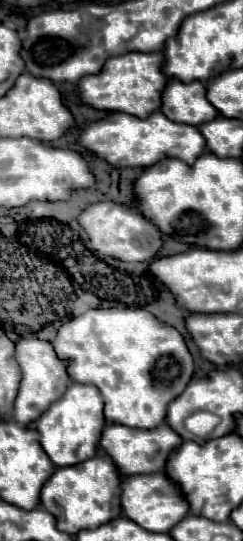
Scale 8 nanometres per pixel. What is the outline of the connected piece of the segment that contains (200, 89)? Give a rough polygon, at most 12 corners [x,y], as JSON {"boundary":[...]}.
{"boundary":[[173,78],[161,112],[181,124],[201,126],[219,110],[203,82]]}

